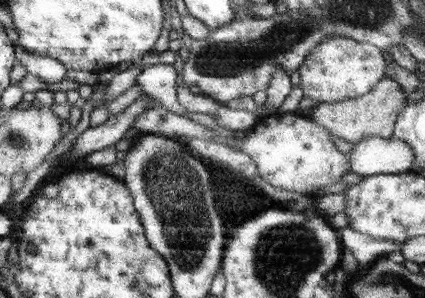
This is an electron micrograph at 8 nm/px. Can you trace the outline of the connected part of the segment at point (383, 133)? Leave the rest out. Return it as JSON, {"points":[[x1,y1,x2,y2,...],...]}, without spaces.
{"points":[[383,77,369,93,349,101,319,103,311,108,308,118,313,123,321,125,331,132,331,136,339,136,347,142,355,144,366,138,378,136,391,138,397,121,397,116,407,103,407,93,395,79]]}

